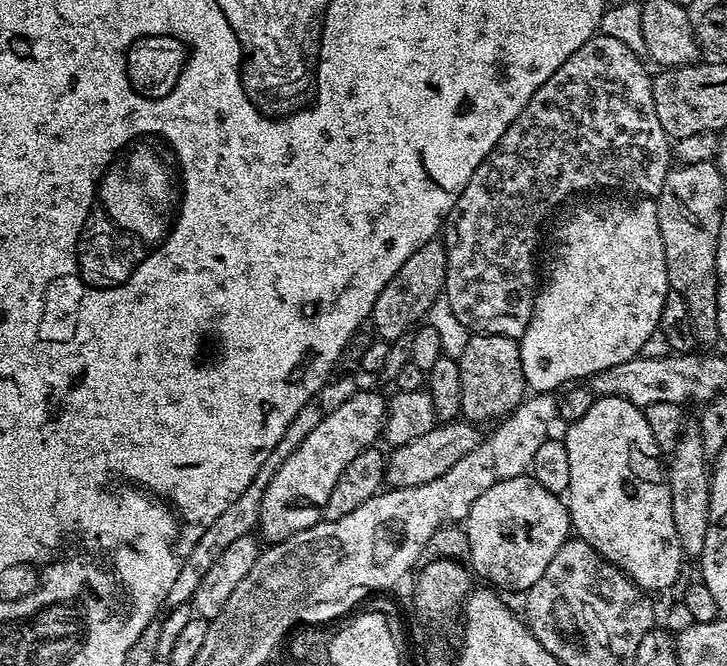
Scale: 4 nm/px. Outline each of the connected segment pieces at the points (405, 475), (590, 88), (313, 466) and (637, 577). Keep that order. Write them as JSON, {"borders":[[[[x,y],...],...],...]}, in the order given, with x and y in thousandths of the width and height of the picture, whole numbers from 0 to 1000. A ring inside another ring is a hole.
{"borders":[[[[629,628],[620,634],[601,635],[589,650],[569,658],[569,664],[558,664],[558,670],[539,673],[531,691],[531,727],[534,733],[568,733],[580,730],[580,724],[597,724],[597,718],[608,718],[630,688],[641,688],[652,670],[663,659],[662,644],[656,638]]],[[[829,51],[812,56],[805,66],[795,69],[795,75],[790,75],[790,81],[784,81],[784,87],[779,87],[779,93],[773,93],[773,99],[768,99],[768,105],[762,105],[762,111],[757,111],[757,117],[751,117],[751,123],[746,123],[746,129],[740,129],[729,153],[724,153],[718,171],[707,177],[707,183],[699,191],[696,201],[691,201],[680,225],[660,245],[657,255],[652,255],[646,273],[641,273],[641,285],[635,285],[630,303],[624,303],[608,344],[608,365],[613,375],[613,417],[608,444],[612,452],[616,449],[616,462],[622,467],[623,477],[635,491],[645,492],[645,500],[695,505],[714,512],[732,476],[732,459],[739,440],[737,396],[732,392],[732,383],[737,378],[737,341],[747,333],[748,323],[762,317],[780,294],[787,294],[791,288],[809,291],[813,290],[809,288],[813,282],[854,282],[858,287],[854,290],[873,291],[880,297],[901,297],[908,293],[922,257],[922,207],[916,195],[911,195],[905,171],[900,171],[897,114],[886,104],[886,96],[887,92],[871,81],[864,69],[850,63],[850,57]]],[[[492,586],[481,599],[470,604],[470,610],[442,623],[437,640],[432,640],[432,646],[426,646],[426,652],[421,652],[421,658],[415,658],[415,670],[410,670],[410,676],[404,676],[404,682],[399,682],[399,688],[393,688],[393,694],[388,694],[388,706],[382,706],[382,712],[377,712],[377,718],[371,718],[371,730],[366,730],[355,788],[356,803],[365,812],[369,809],[369,814],[374,817],[387,817],[393,808],[440,785],[448,754],[459,736],[459,724],[465,724],[470,706],[476,706],[477,697],[498,674],[513,671],[524,659],[530,617],[531,601],[527,593],[523,596],[517,589]]],[[[820,595],[816,608],[812,610],[812,616],[807,616],[806,622],[796,628],[795,632],[783,635],[779,646],[781,646],[781,650],[774,650],[773,659],[779,670],[779,682],[784,688],[784,730],[779,740],[779,755],[781,770],[787,779],[787,799],[796,809],[805,811],[818,829],[824,829],[843,850],[853,854],[879,883],[901,892],[901,889],[911,887],[912,883],[922,881],[934,868],[935,845],[942,845],[944,836],[933,814],[933,796],[927,796],[927,772],[922,766],[922,730],[919,728],[916,697],[911,689],[905,664],[900,664],[900,652],[894,652],[894,640],[886,626],[884,613],[872,610],[872,604],[861,604],[861,598]]]]}

